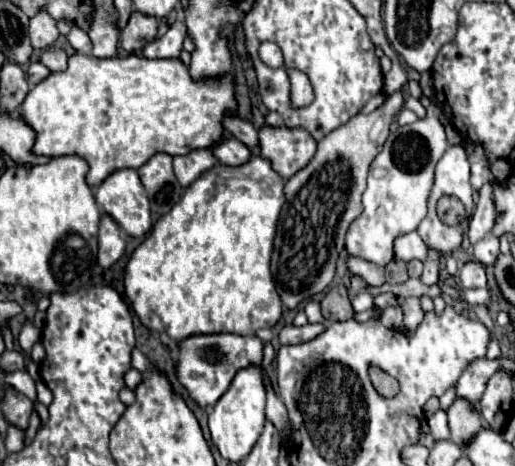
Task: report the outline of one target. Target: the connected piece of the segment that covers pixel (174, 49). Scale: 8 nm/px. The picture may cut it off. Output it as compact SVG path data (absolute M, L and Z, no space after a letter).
M179 18L165 36L161 36L159 40L149 42L143 48L143 56L145 58L179 58L181 50L183 50L183 40L187 34L187 26L183 22L183 18Z

